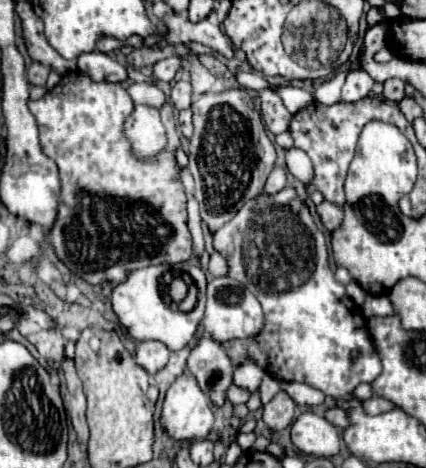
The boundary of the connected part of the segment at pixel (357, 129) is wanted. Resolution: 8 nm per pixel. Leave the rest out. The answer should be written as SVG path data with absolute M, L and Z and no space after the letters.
M374 96L374 98L362 98L356 104L344 104L338 102L334 106L322 106L318 102L312 102L310 106L306 106L304 110L296 112L290 124L290 134L294 138L294 146L304 150L312 164L314 164L314 180L308 186L310 192L320 190L324 194L324 198L336 206L344 206L344 178L348 172L348 166L354 158L354 150L356 150L356 142L358 136L364 128L366 122L370 120L380 120L384 114L384 120L394 120L400 118L400 110L396 106L386 104L382 98Z

